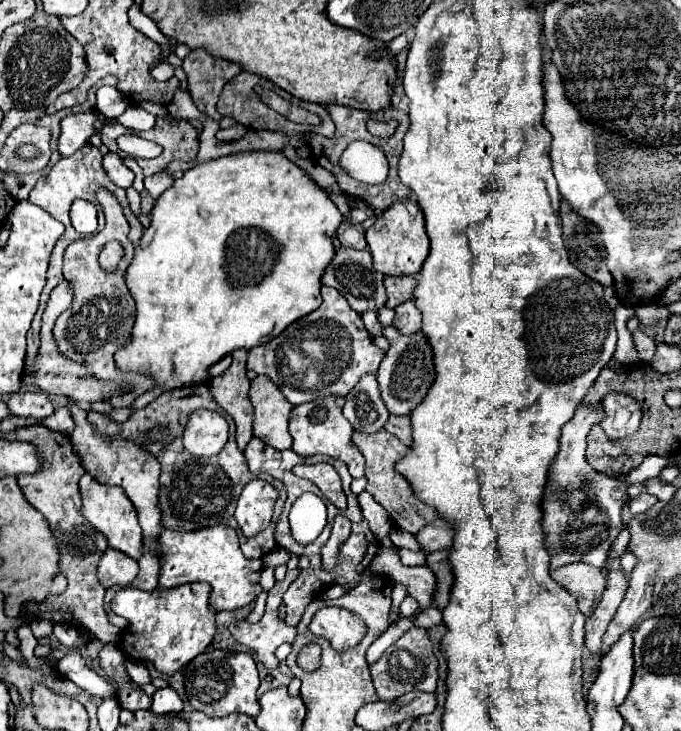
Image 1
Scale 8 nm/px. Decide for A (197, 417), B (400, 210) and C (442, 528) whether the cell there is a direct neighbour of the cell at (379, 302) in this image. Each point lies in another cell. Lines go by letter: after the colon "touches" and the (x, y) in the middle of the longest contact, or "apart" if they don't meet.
A: apart
B: touches (372, 263)
C: apart

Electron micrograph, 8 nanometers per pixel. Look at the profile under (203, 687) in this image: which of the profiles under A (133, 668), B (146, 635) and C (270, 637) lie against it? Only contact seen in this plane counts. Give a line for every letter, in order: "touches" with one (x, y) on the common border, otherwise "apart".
A: apart
B: touches (194, 658)
C: touches (253, 655)

